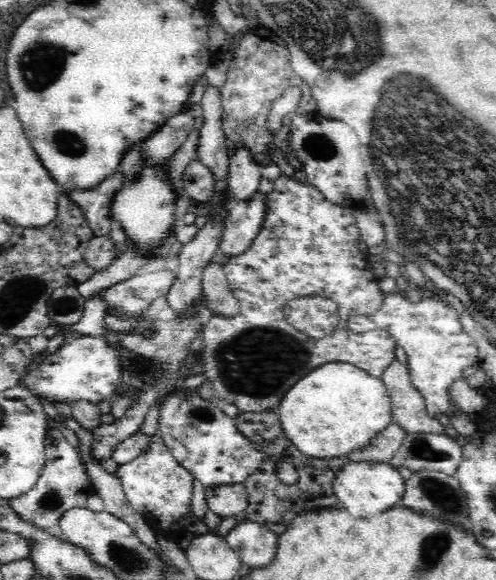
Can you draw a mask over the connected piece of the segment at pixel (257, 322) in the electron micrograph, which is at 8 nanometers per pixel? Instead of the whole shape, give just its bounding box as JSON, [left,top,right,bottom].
[196,174,399,412]

